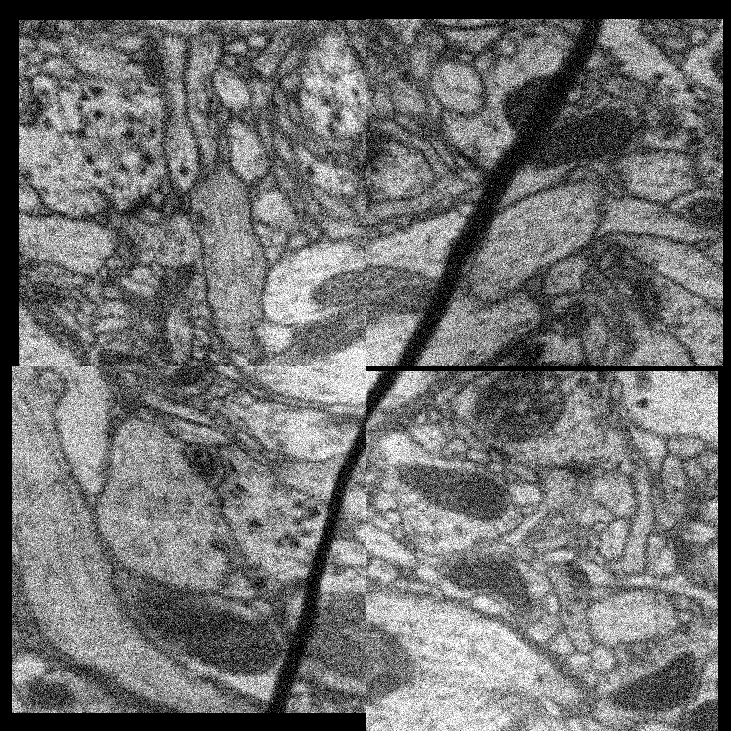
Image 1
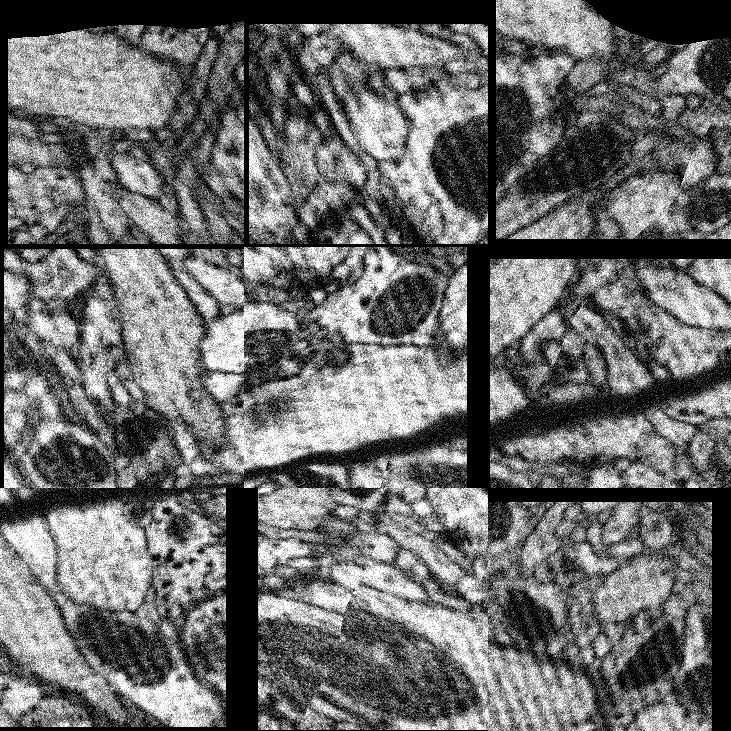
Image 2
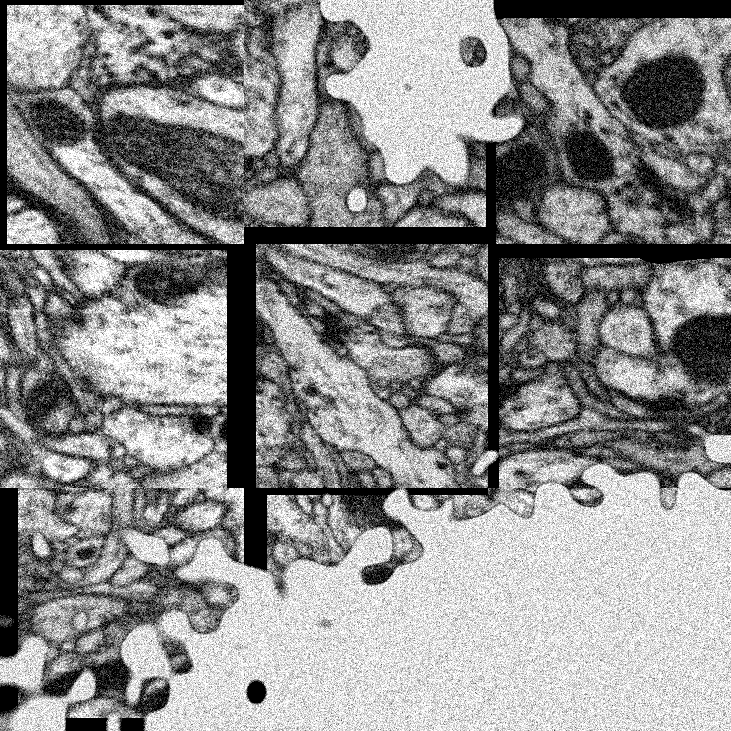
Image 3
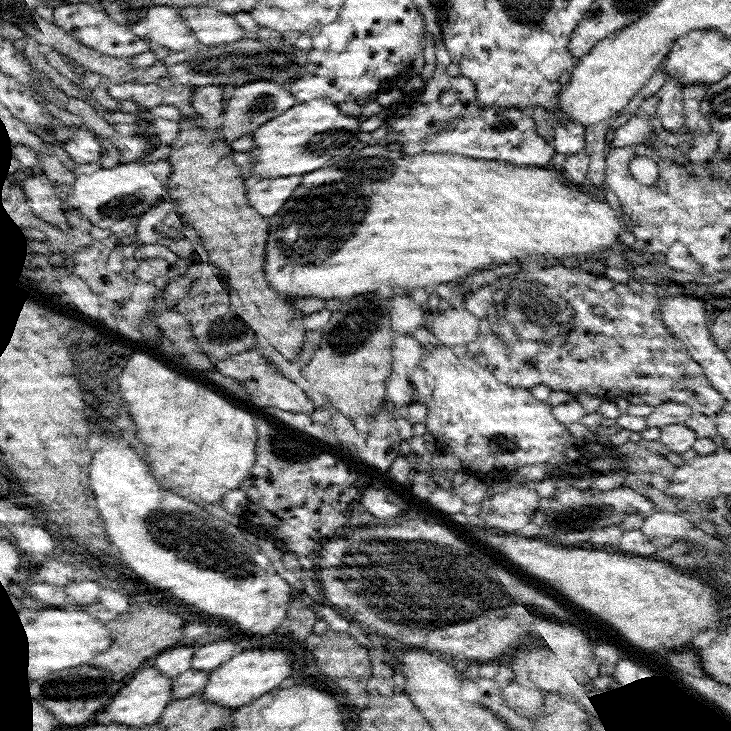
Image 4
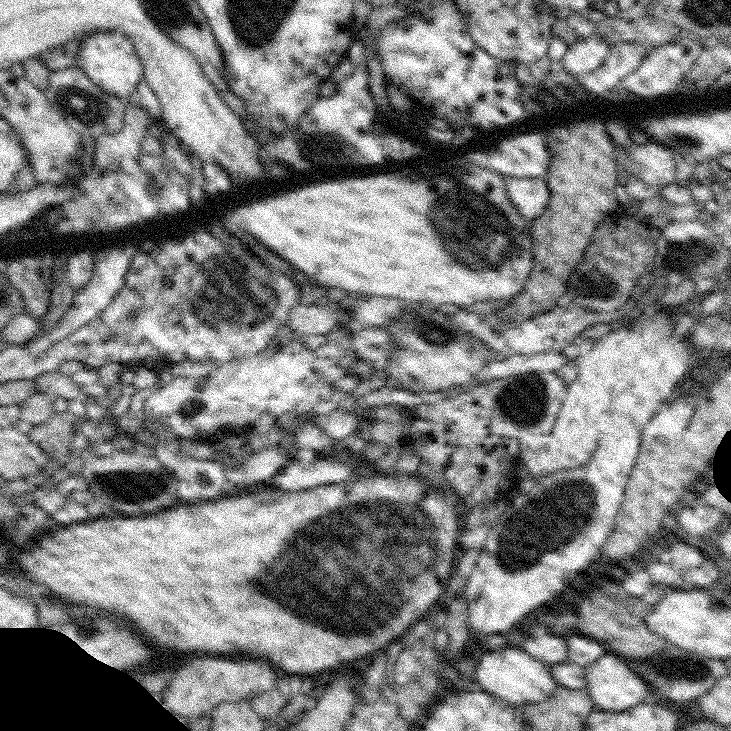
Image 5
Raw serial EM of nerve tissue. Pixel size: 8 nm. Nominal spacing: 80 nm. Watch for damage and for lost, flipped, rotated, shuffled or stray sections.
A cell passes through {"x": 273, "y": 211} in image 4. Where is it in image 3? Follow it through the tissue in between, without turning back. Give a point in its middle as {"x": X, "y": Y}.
{"x": 89, "y": 270}

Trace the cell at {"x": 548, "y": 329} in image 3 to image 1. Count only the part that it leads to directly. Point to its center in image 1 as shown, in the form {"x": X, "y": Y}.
{"x": 407, "y": 98}

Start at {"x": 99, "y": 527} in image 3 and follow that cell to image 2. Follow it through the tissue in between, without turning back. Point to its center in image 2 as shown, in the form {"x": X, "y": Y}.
{"x": 638, "y": 474}

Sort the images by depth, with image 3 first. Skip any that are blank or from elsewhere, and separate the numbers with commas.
3, 1, 2, 5, 4

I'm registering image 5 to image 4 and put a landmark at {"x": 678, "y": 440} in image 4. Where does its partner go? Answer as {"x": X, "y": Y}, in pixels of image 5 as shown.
{"x": 30, "y": 408}

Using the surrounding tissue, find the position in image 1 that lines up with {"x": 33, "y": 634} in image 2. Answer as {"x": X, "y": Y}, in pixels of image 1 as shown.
{"x": 62, "y": 594}

